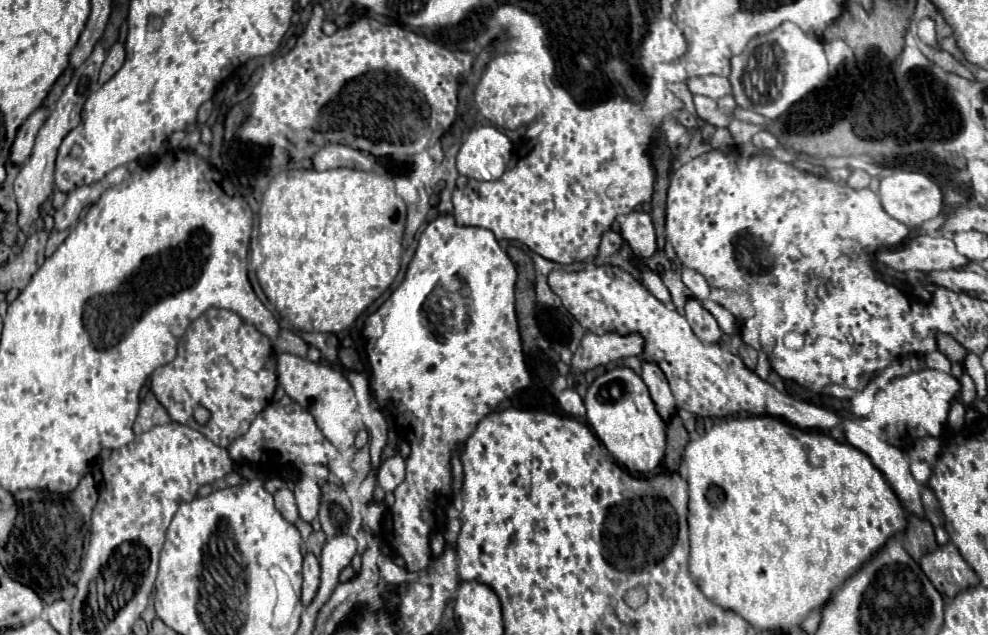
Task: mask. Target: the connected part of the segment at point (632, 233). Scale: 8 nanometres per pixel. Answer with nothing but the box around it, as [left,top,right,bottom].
[618,211,656,259]

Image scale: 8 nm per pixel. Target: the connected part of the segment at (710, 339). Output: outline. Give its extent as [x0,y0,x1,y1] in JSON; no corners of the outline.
[684,299,722,343]

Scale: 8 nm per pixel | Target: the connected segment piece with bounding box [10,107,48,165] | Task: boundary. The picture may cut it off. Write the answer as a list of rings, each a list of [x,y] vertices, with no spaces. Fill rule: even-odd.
[[[40,107],[20,125],[20,129],[16,133],[16,139],[12,143],[12,155],[10,155],[16,165],[22,165],[22,163],[28,161],[28,155],[32,153],[32,147],[34,147],[36,131],[40,129],[40,125],[44,123],[46,117],[48,117],[48,109]]]

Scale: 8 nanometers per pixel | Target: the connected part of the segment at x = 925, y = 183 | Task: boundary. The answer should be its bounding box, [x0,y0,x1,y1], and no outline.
[880,171,944,227]

